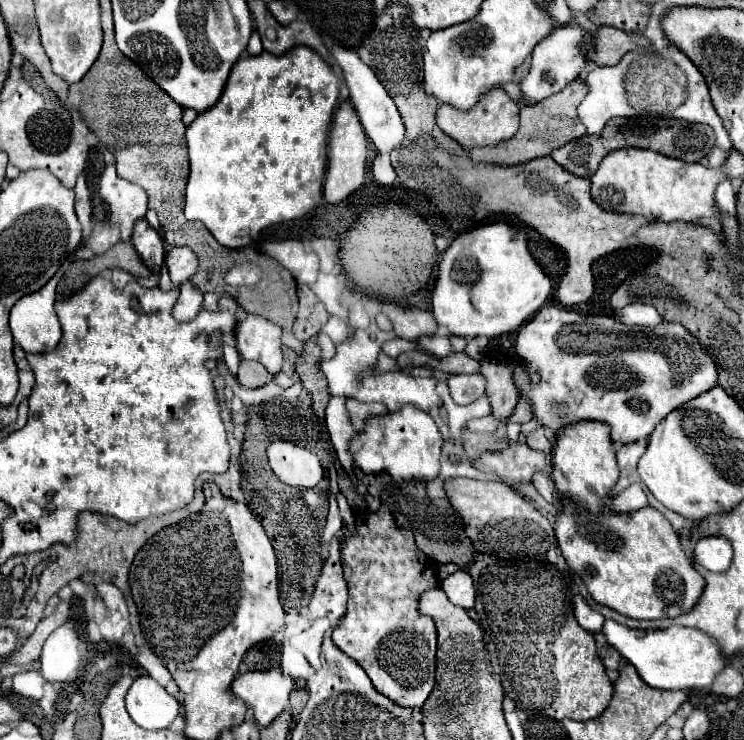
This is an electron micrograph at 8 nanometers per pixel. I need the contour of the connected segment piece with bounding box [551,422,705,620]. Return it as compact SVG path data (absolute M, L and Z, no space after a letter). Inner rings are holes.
M603 422L567 426L557 438L551 478L559 496L557 544L597 604L635 620L675 618L693 610L705 590L705 578L687 560L669 520L651 506L627 514L613 514L607 508L609 488L619 480L609 426ZM589 532L611 532L613 540L599 542Z

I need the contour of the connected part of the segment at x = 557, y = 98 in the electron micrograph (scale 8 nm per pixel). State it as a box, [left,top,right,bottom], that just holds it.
[471,76,589,164]

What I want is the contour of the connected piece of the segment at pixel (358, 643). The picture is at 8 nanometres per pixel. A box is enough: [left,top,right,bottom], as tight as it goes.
[333,504,437,708]

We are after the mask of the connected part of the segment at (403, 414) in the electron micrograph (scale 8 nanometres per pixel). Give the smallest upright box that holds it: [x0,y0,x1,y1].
[349,405,441,482]

